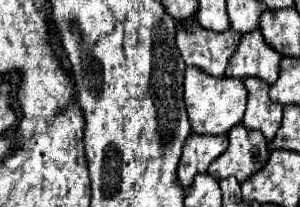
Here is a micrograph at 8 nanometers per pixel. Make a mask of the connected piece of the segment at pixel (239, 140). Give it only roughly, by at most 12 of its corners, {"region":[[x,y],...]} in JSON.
{"region":[[236,125],[208,173],[244,183],[270,157],[260,131]]}

